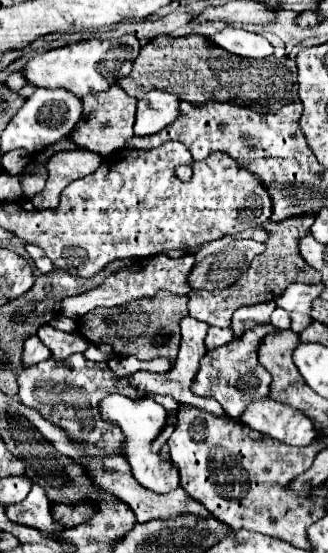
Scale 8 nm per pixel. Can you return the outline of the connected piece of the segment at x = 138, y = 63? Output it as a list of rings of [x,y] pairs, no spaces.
[[[156,36],[140,50],[134,60],[132,74],[128,78],[120,78],[118,86],[138,100],[150,90],[164,90],[198,106],[206,104],[206,100],[216,100],[238,102],[238,106],[250,106],[250,110],[278,110],[278,106],[298,100],[294,60],[286,56],[282,60],[274,56],[264,60],[234,58],[232,54],[210,46],[202,36]]]

